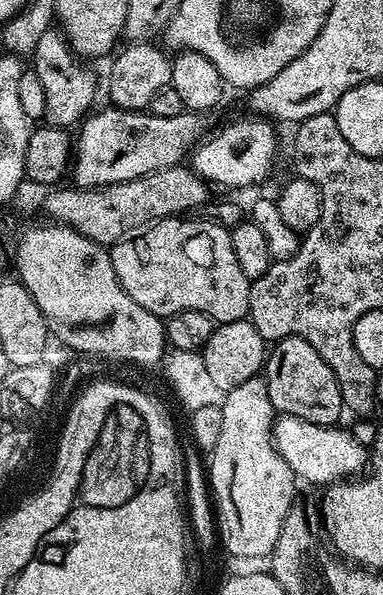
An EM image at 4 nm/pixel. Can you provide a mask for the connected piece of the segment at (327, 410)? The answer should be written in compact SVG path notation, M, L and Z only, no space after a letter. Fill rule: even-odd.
M285 337L269 350L264 366L264 380L268 387L268 399L272 399L275 414L286 414L296 419L321 426L337 426L342 420L344 406L336 375L324 359L308 343L299 337Z

